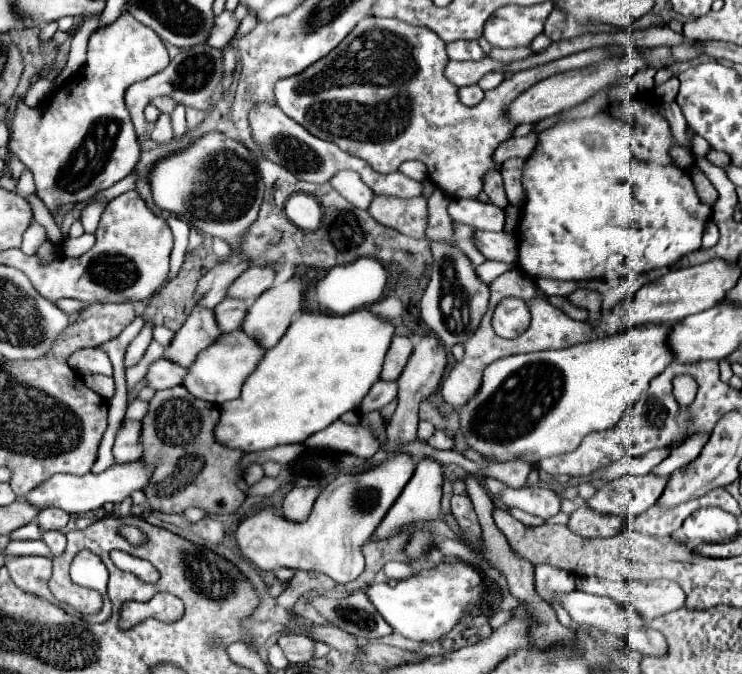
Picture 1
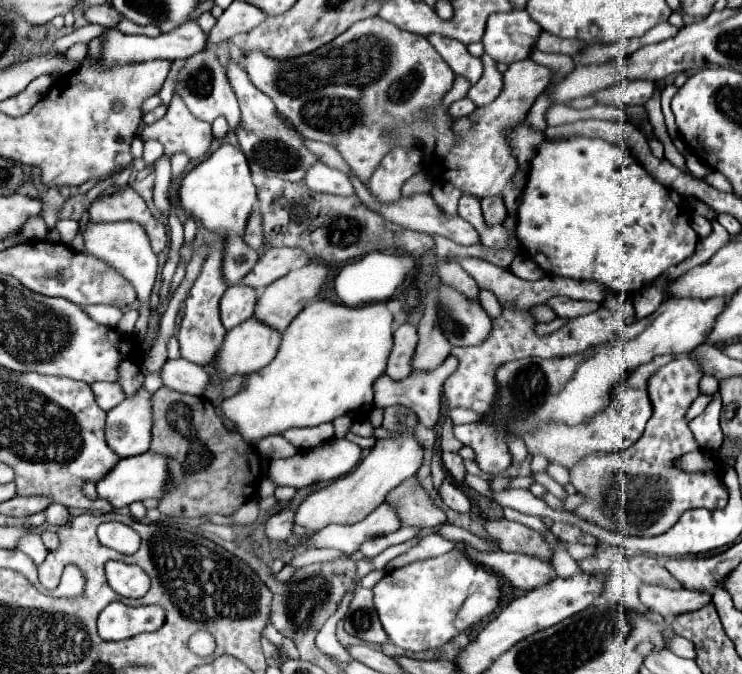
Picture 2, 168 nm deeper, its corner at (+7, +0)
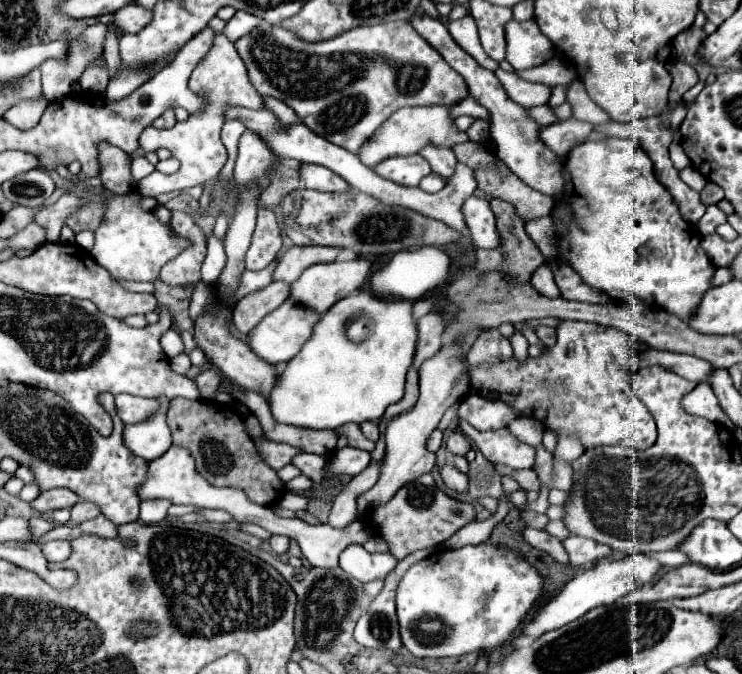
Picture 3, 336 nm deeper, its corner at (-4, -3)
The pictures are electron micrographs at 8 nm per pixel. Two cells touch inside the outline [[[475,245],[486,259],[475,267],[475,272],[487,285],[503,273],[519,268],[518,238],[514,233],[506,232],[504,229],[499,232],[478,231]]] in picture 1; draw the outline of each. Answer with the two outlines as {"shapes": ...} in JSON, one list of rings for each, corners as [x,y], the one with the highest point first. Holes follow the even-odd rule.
{"shapes":[[[[501,230],[478,231],[475,245],[483,253],[486,260],[496,260],[505,264],[515,264],[518,259],[518,238],[514,233]]],[[[486,260],[479,266],[475,267],[475,272],[479,276],[480,280],[490,285],[494,279],[502,275],[503,273],[518,269],[517,263],[505,264],[504,262],[497,262],[496,260]]]]}

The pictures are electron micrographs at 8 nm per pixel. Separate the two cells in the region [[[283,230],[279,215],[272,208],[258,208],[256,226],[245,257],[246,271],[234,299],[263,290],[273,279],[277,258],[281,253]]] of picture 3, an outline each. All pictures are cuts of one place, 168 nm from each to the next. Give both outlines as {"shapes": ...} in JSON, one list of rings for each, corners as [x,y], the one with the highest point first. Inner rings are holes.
{"shapes":[[[[258,208],[256,226],[245,257],[246,270],[259,271],[281,253],[283,230],[279,215],[272,208]]],[[[273,260],[270,265],[259,271],[246,270],[241,276],[240,285],[235,292],[234,299],[239,300],[251,292],[263,290],[269,286],[273,279],[275,266],[278,260]]]]}

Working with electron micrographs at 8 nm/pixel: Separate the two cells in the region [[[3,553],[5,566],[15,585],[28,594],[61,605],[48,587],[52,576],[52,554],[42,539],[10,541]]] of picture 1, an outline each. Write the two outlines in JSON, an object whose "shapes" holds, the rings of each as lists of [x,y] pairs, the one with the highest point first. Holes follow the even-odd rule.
{"shapes":[[[[15,540],[7,543],[4,551],[5,557],[20,556],[46,556],[52,557],[49,547],[40,540]]],[[[33,555],[6,557],[5,566],[11,580],[23,591],[51,604],[61,605],[48,587],[52,576],[52,557]]]]}

